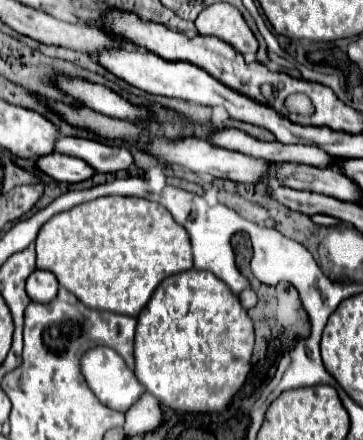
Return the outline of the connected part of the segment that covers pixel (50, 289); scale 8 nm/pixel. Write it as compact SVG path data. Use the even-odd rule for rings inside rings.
M35 270L27 278L27 294L33 302L51 302L57 296L57 278L47 270Z

